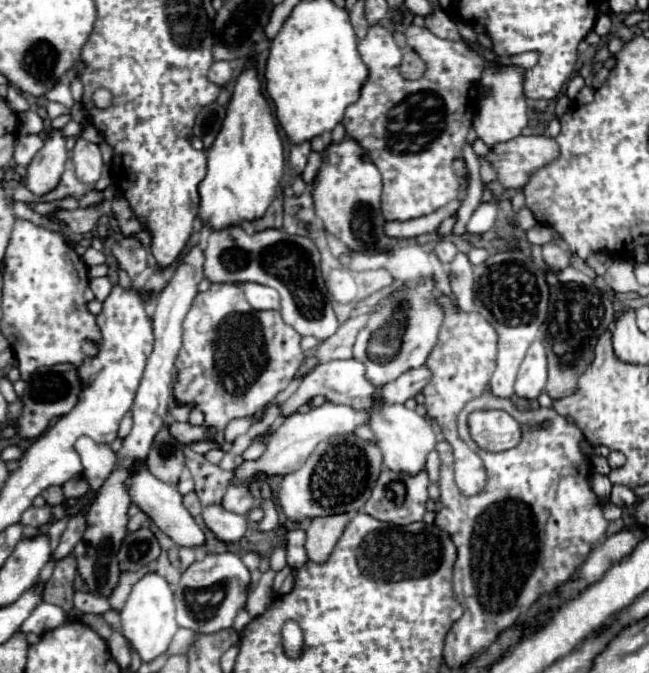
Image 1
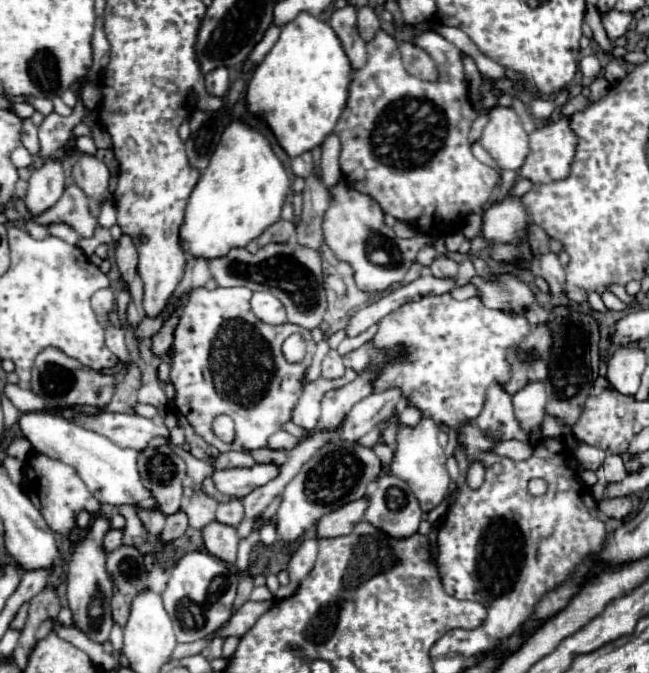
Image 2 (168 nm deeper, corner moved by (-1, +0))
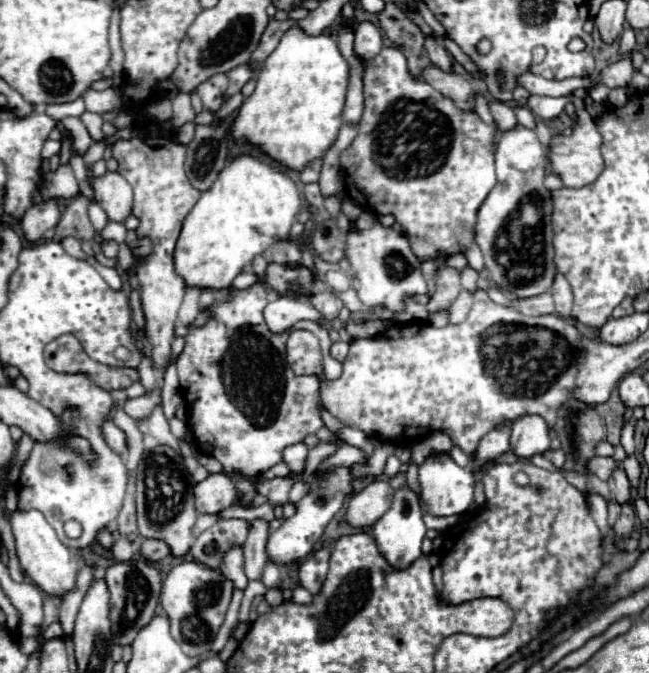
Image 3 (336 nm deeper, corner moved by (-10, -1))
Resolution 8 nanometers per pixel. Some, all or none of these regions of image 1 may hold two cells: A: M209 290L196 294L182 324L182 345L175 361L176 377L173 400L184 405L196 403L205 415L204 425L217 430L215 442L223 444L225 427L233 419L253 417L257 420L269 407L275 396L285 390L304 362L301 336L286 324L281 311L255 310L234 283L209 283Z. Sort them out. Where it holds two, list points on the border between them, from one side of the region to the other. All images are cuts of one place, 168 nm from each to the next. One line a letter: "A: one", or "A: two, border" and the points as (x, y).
A: one

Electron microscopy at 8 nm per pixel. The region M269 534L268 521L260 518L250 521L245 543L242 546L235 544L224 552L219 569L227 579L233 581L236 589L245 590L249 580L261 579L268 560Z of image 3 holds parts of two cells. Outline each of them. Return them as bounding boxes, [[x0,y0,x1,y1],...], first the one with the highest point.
[[242,518,269,580],[219,544,250,590]]

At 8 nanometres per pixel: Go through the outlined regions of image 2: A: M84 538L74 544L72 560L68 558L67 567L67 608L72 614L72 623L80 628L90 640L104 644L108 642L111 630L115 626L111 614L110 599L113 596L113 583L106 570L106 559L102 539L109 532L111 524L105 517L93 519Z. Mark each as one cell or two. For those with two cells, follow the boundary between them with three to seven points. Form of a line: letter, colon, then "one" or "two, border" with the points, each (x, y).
A: one

